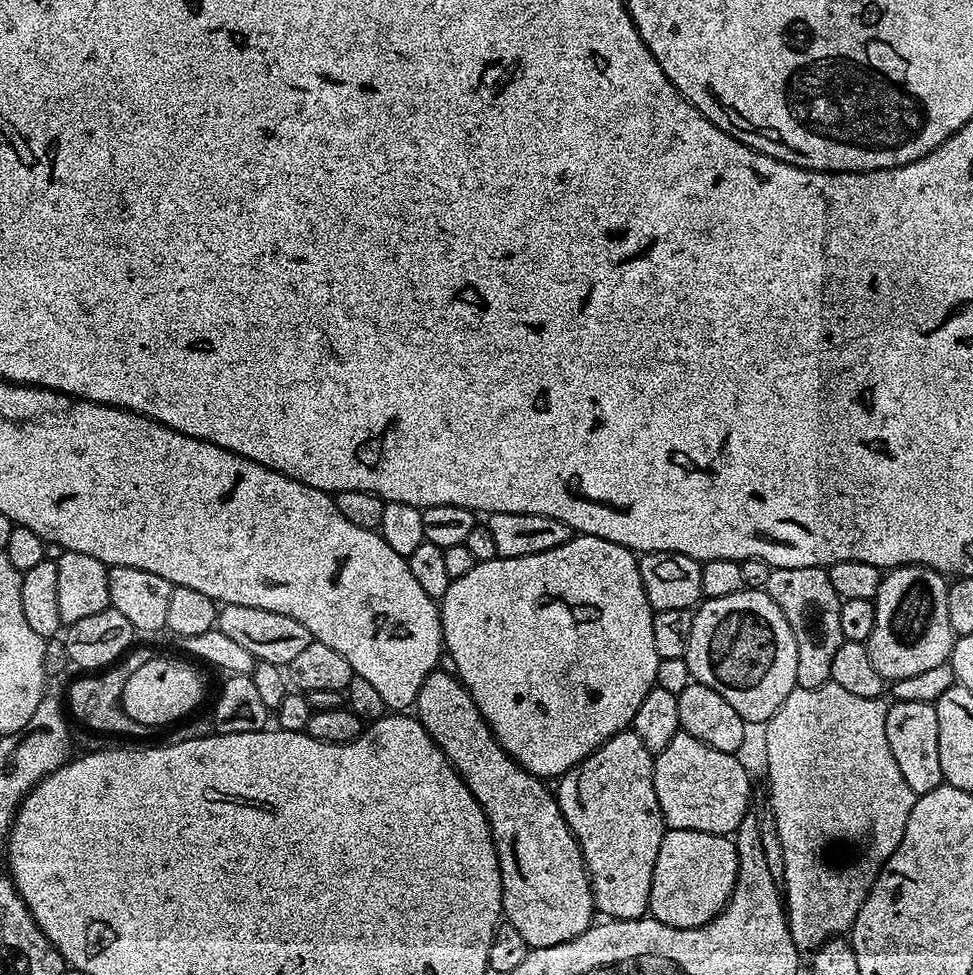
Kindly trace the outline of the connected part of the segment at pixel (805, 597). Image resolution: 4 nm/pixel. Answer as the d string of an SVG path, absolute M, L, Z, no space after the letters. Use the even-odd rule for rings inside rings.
M773 568L763 591L786 614L790 630L798 642L798 688L817 688L831 681L830 665L834 663L834 654L838 646L845 642L842 625L838 619L840 613L840 595L830 586L827 571L822 568Z

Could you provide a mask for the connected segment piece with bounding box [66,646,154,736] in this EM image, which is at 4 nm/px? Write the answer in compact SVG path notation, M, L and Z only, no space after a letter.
M133 647L123 658L115 664L103 669L93 671L91 674L80 674L80 677L68 688L66 708L71 719L96 732L109 732L112 736L144 736L149 735L150 729L144 724L134 722L130 714L124 712L122 706L122 690L126 690L126 681L153 658L153 649Z

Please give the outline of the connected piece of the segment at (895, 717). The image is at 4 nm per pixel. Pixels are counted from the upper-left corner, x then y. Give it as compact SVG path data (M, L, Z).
M901 700L889 703L886 742L890 742L890 754L894 754L894 762L898 762L902 779L906 781L906 786L910 786L910 790L914 790L916 797L930 794L930 790L944 783L942 761L938 759L938 714L935 704Z

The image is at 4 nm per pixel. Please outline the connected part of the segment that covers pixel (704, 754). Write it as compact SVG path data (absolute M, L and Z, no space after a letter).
M683 730L672 739L670 746L666 746L666 750L655 753L652 762L654 790L658 794L658 806L664 815L665 825L678 830L702 830L719 836L735 833L745 816L749 815L748 799L752 796L752 784L740 758L731 752L714 750L714 746L698 742L698 738Z

